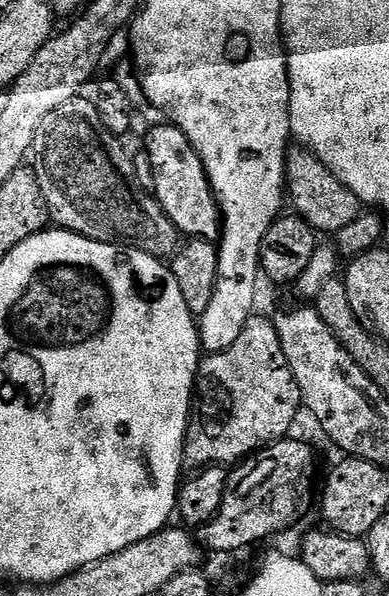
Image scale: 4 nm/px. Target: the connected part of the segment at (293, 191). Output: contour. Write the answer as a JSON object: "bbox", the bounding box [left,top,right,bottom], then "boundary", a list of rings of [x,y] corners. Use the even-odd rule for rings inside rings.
{"bbox":[287,150,361,234],"boundary":[[[306,150],[292,151],[287,157],[287,186],[289,200],[295,203],[294,211],[302,216],[314,228],[316,233],[336,234],[349,226],[361,213],[361,201],[353,190],[341,183],[338,176],[315,156]]]}

